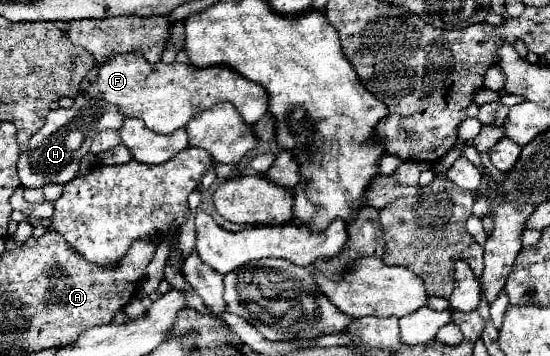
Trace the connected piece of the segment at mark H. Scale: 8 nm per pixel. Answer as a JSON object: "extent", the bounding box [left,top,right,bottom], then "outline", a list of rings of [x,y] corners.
{"extent":[17,97,125,189],"outline":[[[75,97],[71,109],[55,109],[47,115],[45,125],[29,139],[27,149],[19,153],[17,175],[23,187],[41,189],[49,183],[65,185],[79,175],[79,161],[89,153],[93,137],[105,129],[121,129],[125,117],[115,109],[115,105],[103,105],[103,101],[87,101],[85,97]]]}

